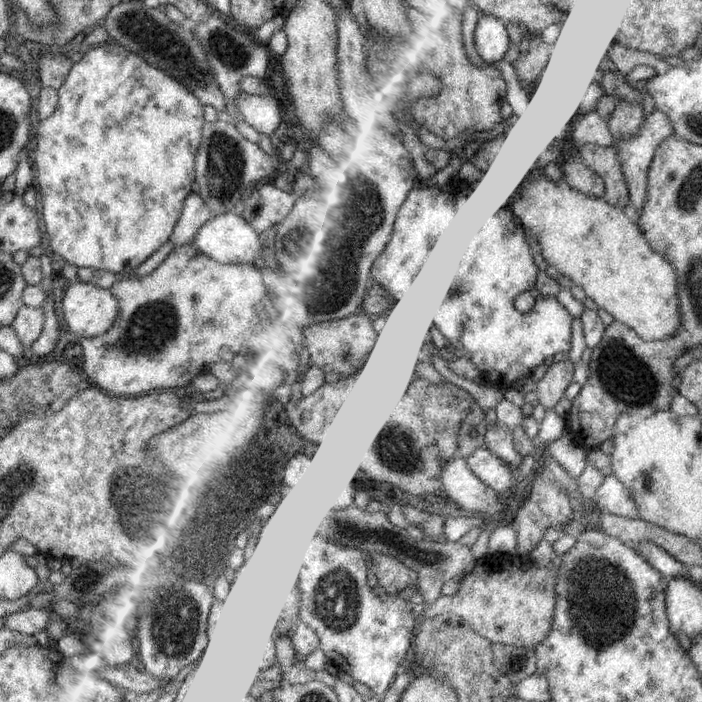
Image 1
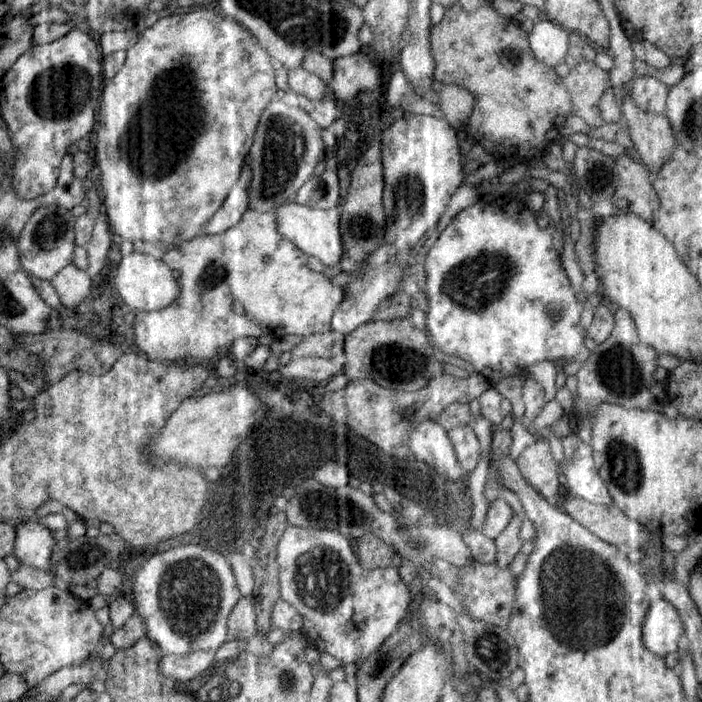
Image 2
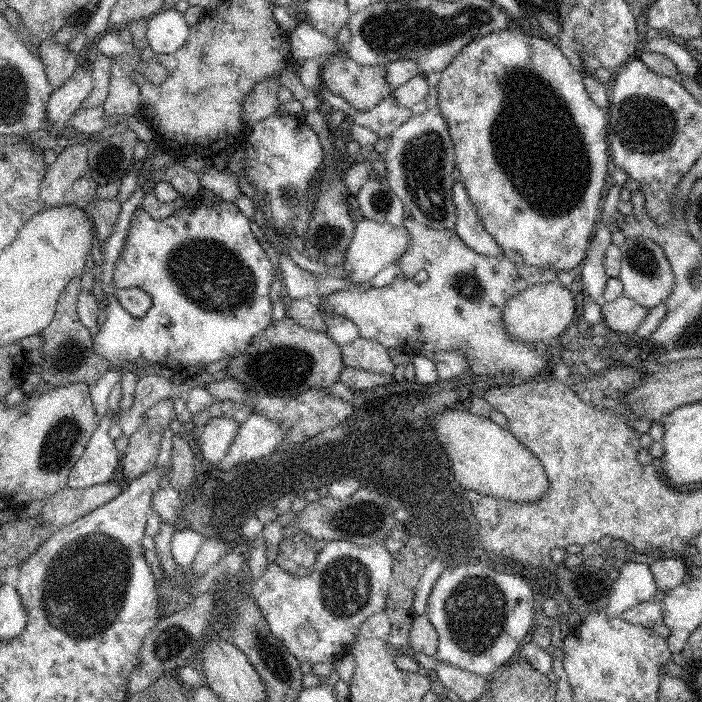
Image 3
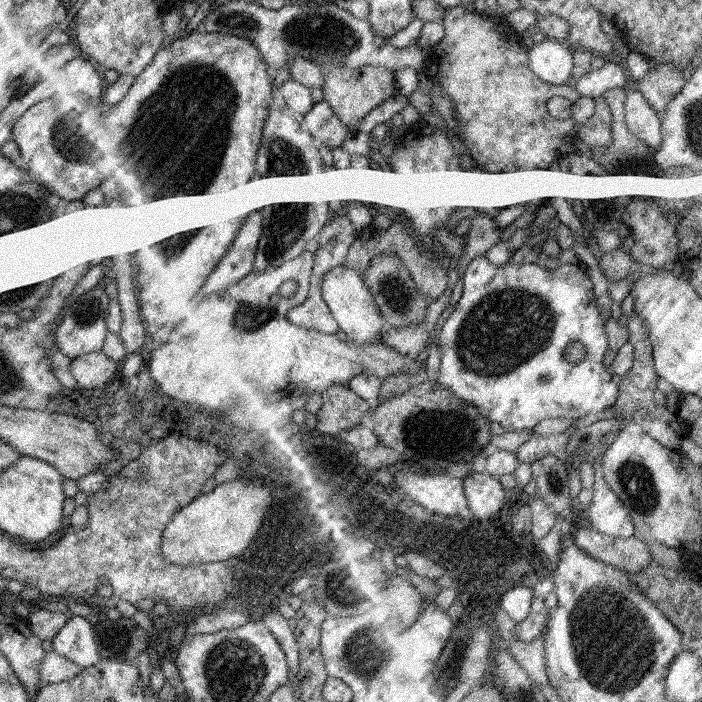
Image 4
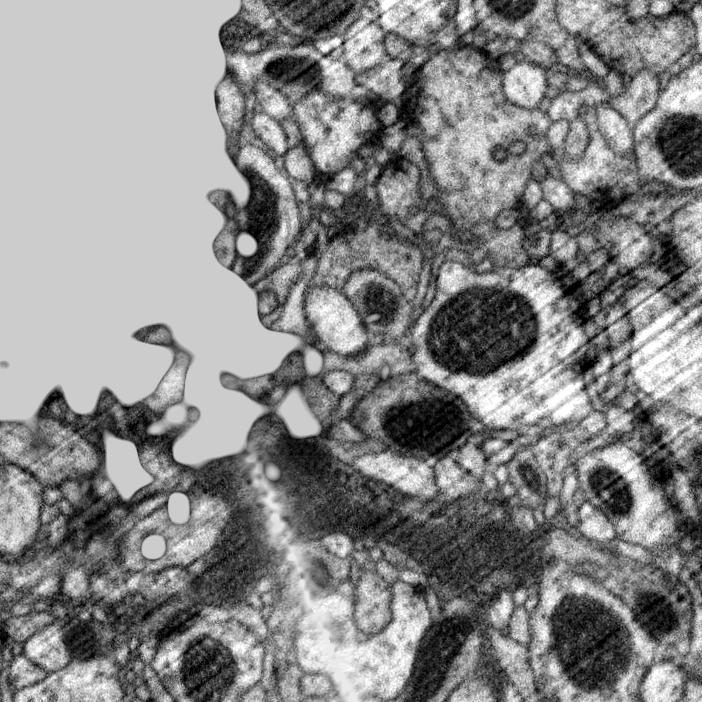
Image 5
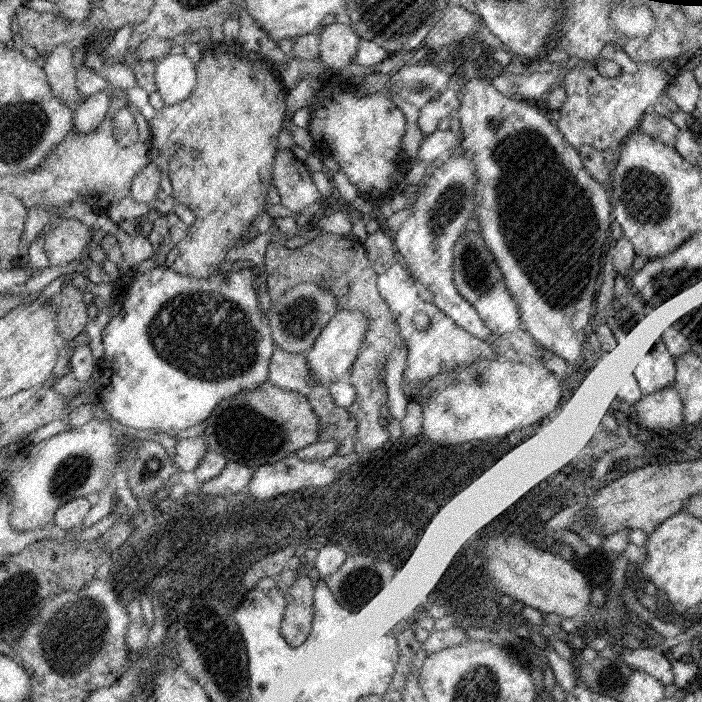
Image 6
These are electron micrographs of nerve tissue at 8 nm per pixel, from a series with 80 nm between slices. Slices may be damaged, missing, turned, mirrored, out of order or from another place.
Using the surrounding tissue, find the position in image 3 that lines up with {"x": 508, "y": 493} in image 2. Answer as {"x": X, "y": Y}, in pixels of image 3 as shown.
{"x": 166, "y": 487}

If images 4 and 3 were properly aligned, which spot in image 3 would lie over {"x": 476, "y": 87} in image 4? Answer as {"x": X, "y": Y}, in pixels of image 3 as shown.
{"x": 241, "y": 66}

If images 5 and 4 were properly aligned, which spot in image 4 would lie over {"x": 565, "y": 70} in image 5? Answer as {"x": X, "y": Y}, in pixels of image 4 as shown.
{"x": 590, "y": 47}

